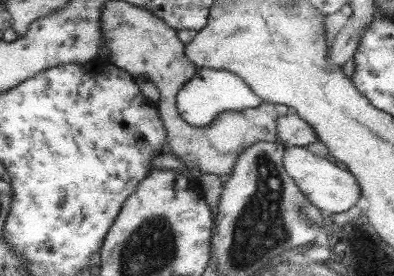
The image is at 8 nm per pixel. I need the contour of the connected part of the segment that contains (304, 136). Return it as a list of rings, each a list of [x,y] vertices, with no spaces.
[[[297,114],[282,115],[276,119],[276,141],[286,147],[305,147],[317,141],[316,132]]]

